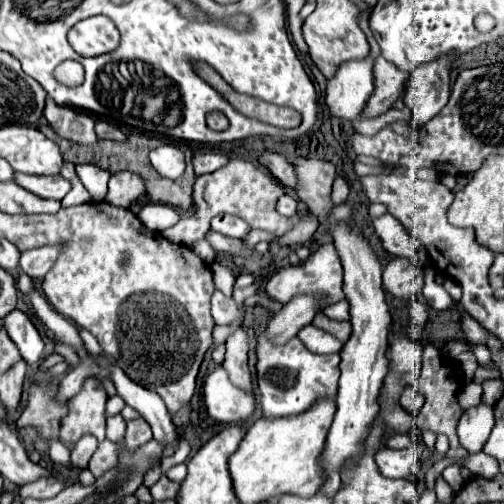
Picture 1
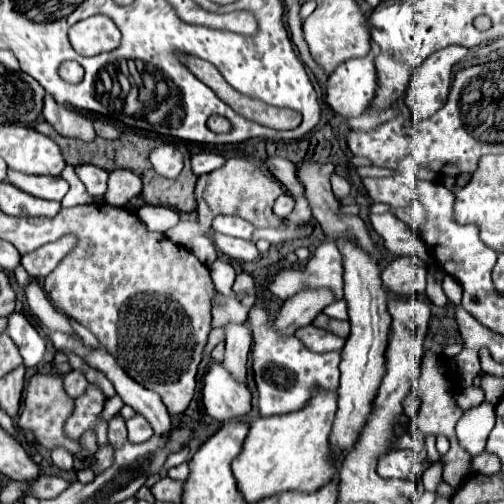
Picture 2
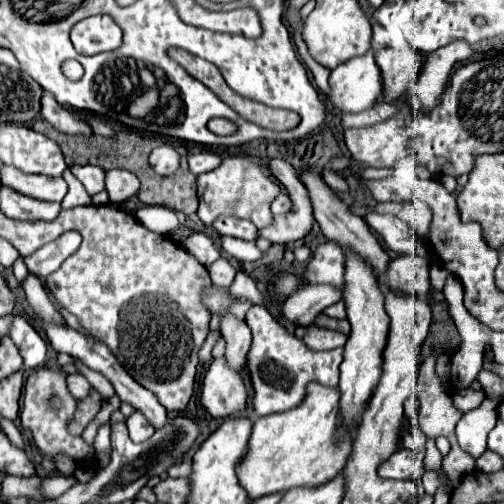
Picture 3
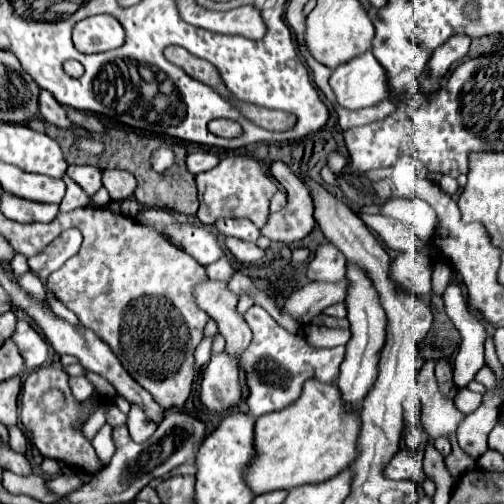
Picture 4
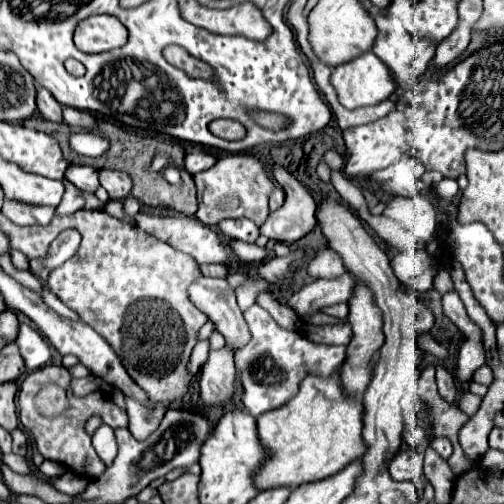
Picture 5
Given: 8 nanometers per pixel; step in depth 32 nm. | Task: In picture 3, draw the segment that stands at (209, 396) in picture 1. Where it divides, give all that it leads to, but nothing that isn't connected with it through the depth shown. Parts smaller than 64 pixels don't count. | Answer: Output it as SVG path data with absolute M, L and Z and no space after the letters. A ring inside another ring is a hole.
M214 360L204 374L202 382L202 404L214 418L236 416L248 406L248 392L244 382L232 368L226 366L226 360Z

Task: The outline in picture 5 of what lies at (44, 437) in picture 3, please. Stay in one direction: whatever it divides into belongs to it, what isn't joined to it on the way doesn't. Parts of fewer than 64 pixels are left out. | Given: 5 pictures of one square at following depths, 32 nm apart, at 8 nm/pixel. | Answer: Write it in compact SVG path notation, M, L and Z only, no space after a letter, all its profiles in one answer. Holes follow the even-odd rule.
M44 366L44 368L38 368L34 372L30 372L26 376L26 380L20 384L20 392L18 392L18 402L20 402L20 422L26 430L32 432L34 436L34 442L36 442L36 448L38 452L48 458L48 460L54 460L58 464L62 464L64 468L76 472L76 474L84 474L84 466L88 464L90 458L98 458L98 454L94 452L92 448L92 442L90 442L90 436L84 432L84 424L90 416L94 414L100 414L104 418L104 424L112 426L112 428L124 428L128 424L128 416L124 410L120 410L104 392L96 390L84 398L76 398L70 390L70 372L64 368L64 366ZM44 384L58 384L60 388L66 390L68 394L68 408L58 414L58 416L52 416L52 418L46 418L38 412L38 408L34 406L34 396L38 394L38 388L44 386Z

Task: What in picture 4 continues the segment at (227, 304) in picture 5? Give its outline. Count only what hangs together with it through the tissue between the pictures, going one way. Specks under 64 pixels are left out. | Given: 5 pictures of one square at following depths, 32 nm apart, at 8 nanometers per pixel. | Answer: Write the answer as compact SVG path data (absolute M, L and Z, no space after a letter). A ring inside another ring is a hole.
M206 280L200 288L196 288L196 302L218 322L218 332L226 338L226 352L238 364L240 354L252 340L246 320L236 312L238 298L224 282Z

